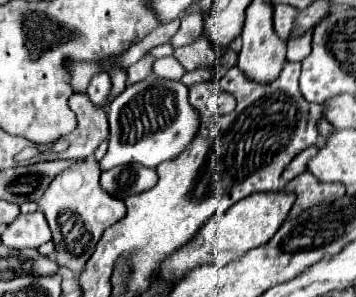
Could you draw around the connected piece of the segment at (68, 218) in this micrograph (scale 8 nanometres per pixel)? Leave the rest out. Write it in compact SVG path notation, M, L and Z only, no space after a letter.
M95 158L73 162L69 168L55 176L45 196L39 200L39 206L43 206L49 228L53 232L53 240L57 244L59 266L67 266L77 274L85 268L87 260L95 252L95 246L101 240L105 228L121 220L125 214L123 200L117 200L105 192L99 184L99 176L101 166Z

